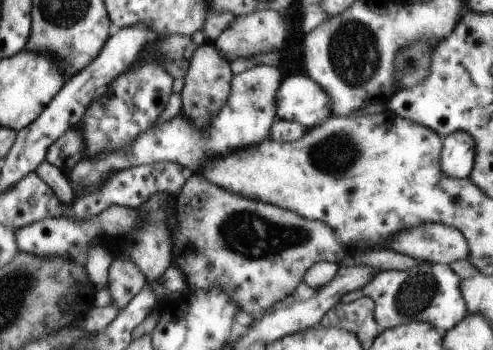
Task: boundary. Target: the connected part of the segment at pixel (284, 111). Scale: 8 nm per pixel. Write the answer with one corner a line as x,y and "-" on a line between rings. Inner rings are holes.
287,75
276,92
276,114
311,129
332,115
332,100
309,76

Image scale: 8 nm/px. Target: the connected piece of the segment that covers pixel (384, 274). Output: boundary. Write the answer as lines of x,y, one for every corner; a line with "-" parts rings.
425,262
410,270
380,271
364,288
346,293
340,301
351,303
362,297
370,297
375,302
375,319
380,331
409,322
427,322
445,334
462,322
468,313
460,292
460,280
461,278
452,272
450,265

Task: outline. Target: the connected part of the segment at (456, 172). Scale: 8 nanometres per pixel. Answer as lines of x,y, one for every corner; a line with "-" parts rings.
452,132
442,138
440,168
448,179
467,179
474,168
476,146
470,134

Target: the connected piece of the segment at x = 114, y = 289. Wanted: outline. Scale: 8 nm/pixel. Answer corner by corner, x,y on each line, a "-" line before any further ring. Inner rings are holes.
114,257
108,272
108,290
112,296
112,306
118,310
128,303
147,285
147,276
142,274
137,264
130,260

